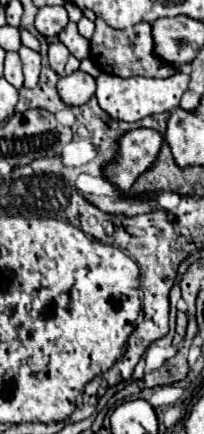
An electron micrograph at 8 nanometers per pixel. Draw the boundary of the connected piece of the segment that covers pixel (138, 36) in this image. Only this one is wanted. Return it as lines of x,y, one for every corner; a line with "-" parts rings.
101,18
95,20
95,34
91,38
91,60
113,76
129,78
129,76
149,76
149,78
169,78
179,70
165,60
159,60
155,54
155,40
151,34
151,24
141,22
127,30
109,28

